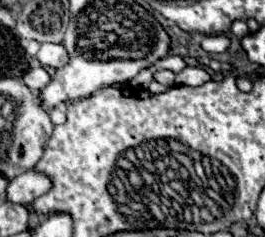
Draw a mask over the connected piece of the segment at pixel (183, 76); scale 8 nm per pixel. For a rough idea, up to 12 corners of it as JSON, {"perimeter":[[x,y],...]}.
{"perimeter":[[185,67],[177,73],[177,85],[201,85],[209,73],[199,67]]}

